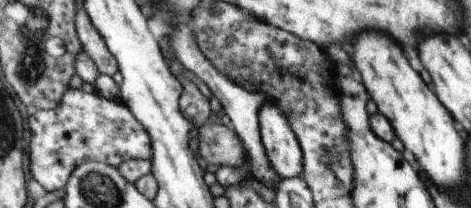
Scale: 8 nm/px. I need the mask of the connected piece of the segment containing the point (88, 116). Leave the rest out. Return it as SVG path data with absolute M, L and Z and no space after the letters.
M69 88L59 107L54 110L32 110L28 122L31 130L30 170L33 178L48 192L65 190L76 167L88 160L103 162L116 168L119 168L124 161L133 158L153 160L151 136L146 132L143 124L122 102L105 99L96 91L86 93L82 89Z

